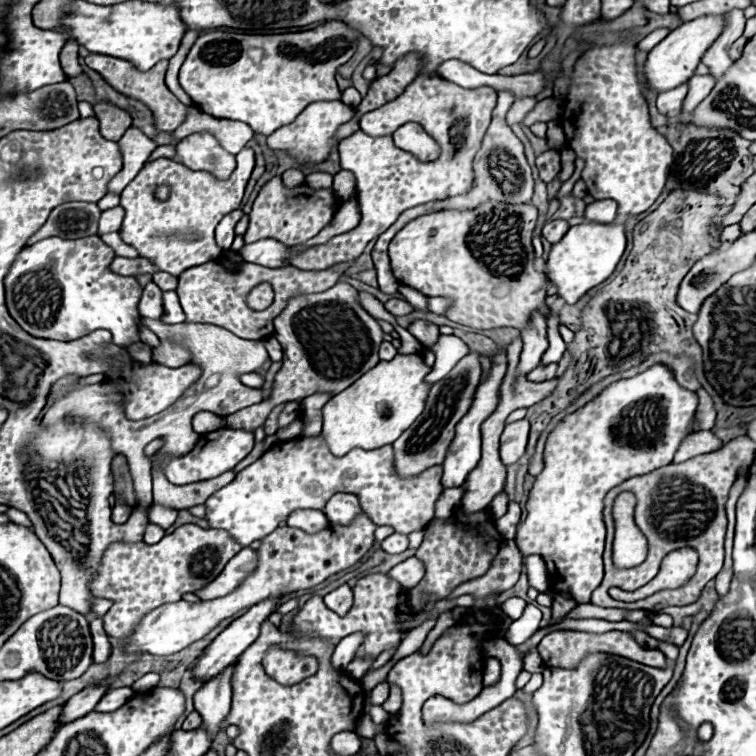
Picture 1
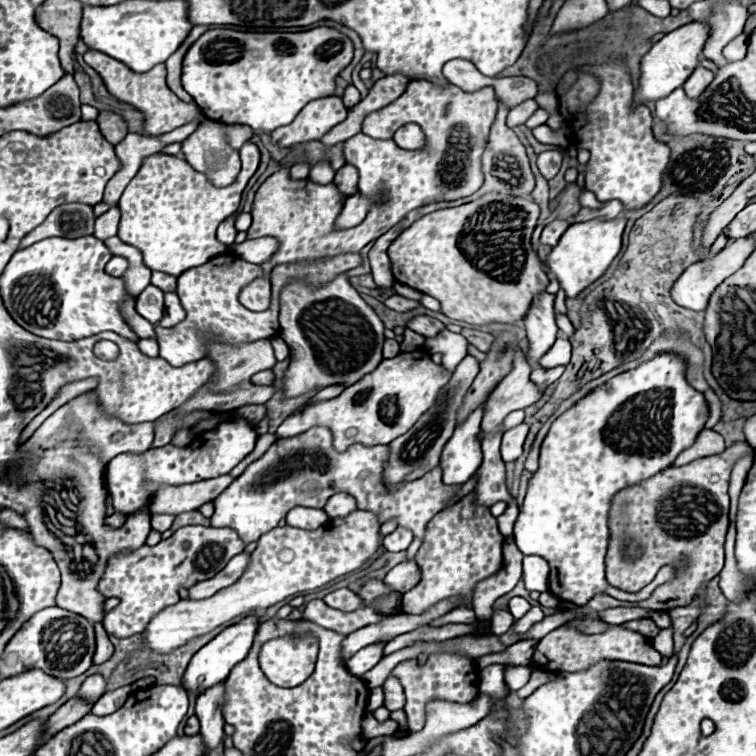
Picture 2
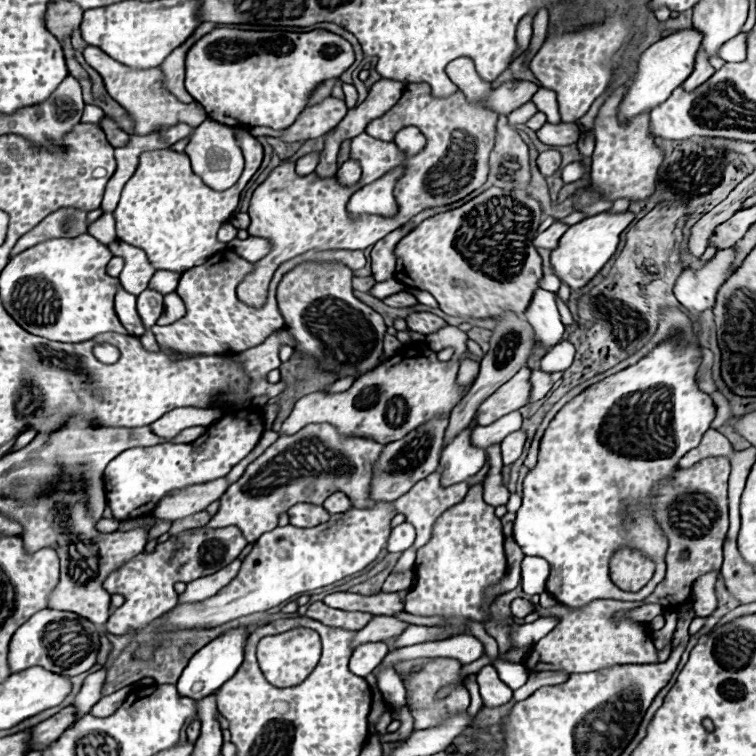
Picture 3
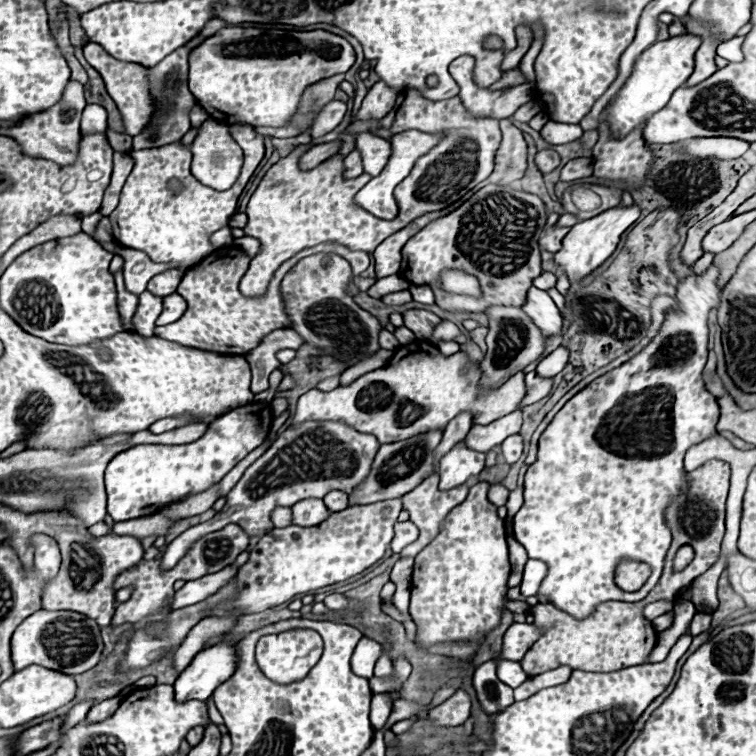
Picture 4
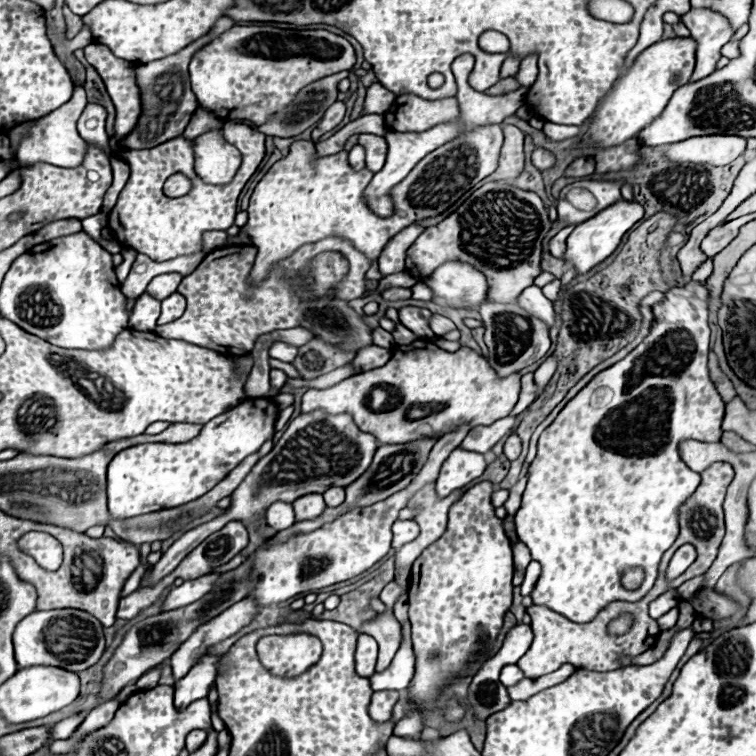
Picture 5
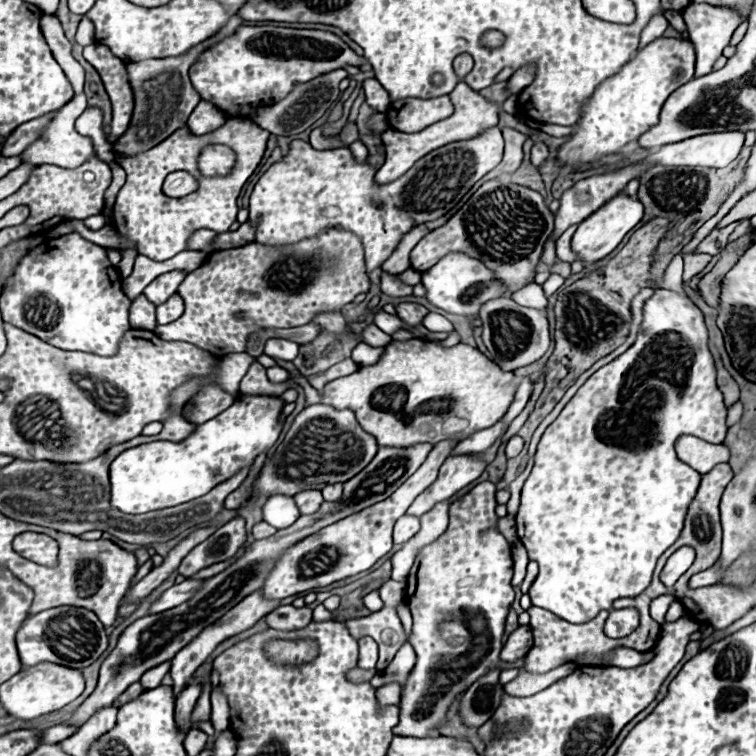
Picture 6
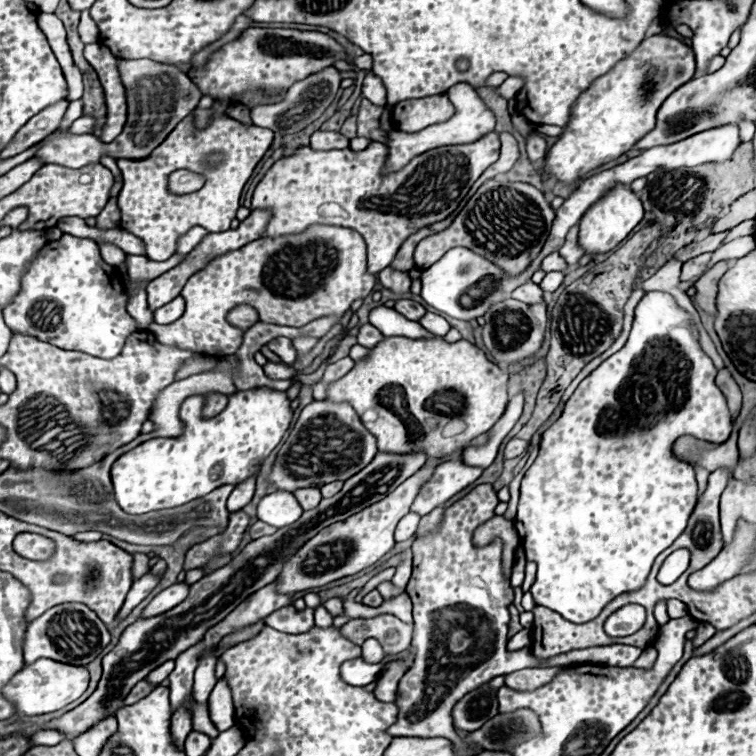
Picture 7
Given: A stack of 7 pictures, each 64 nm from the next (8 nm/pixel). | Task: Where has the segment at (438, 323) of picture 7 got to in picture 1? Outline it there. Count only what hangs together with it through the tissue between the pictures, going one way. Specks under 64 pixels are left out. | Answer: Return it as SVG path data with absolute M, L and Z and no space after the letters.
M448 334L448 336L440 336L430 350L436 354L436 362L432 366L432 371L426 376L428 384L445 378L456 362L468 352L468 346L458 336Z

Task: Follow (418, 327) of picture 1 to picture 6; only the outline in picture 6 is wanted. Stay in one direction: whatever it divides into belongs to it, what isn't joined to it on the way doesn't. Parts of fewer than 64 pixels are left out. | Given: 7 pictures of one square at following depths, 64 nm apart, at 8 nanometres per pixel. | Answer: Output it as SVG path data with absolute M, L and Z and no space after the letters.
M398 304L396 306L396 314L398 314L398 318L402 318L402 322L406 322L408 326L422 326L422 320L424 320L424 316L428 314L428 310L424 308L424 306L420 306L420 304Z

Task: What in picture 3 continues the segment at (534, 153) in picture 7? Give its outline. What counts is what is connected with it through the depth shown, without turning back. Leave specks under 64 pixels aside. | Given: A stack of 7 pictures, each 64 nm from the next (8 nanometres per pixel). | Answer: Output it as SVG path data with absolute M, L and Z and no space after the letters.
M546 150L546 152L540 152L536 162L538 162L538 168L544 176L552 176L560 168L562 158L560 158L558 150Z

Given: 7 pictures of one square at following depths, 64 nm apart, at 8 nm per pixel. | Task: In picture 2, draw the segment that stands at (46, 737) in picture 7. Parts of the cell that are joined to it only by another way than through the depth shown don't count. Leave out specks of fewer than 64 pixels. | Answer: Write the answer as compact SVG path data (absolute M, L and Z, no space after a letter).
M90 676L90 678L84 680L78 696L84 698L84 700L96 702L104 692L106 692L106 680L102 676Z

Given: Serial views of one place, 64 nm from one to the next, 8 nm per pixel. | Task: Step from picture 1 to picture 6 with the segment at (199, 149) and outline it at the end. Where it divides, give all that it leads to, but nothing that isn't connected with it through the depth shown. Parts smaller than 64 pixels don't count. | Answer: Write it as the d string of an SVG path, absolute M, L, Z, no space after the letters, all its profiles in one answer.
M210 144L202 148L198 156L198 168L204 176L226 176L236 164L236 154L222 144Z

